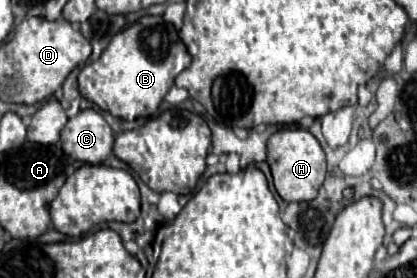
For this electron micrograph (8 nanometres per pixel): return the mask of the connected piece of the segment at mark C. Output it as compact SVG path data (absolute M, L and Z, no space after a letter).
M93 108L81 110L75 118L69 118L61 132L63 152L87 164L101 164L111 154L113 140L115 134L111 126Z

